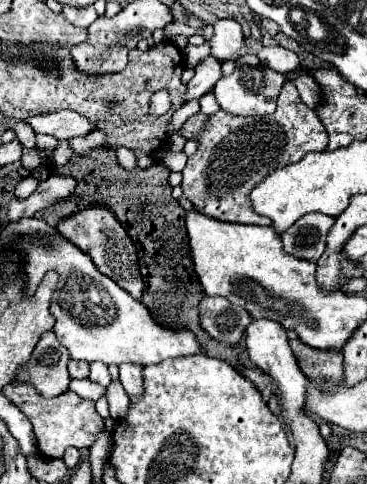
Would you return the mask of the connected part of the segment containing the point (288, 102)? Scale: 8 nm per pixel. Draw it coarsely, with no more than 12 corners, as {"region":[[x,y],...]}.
{"region":[[284,82],[270,116],[208,116],[182,170],[210,218],[268,226],[250,190],[328,134]]}

